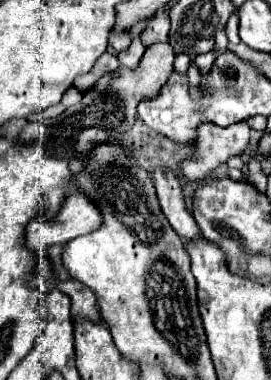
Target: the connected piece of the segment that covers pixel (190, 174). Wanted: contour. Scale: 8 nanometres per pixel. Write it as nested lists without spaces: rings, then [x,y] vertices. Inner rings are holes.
[[[201,122],[193,144],[193,156],[181,162],[181,174],[187,182],[203,182],[231,156],[239,156],[249,144],[251,128],[245,122],[233,126],[215,126]]]

